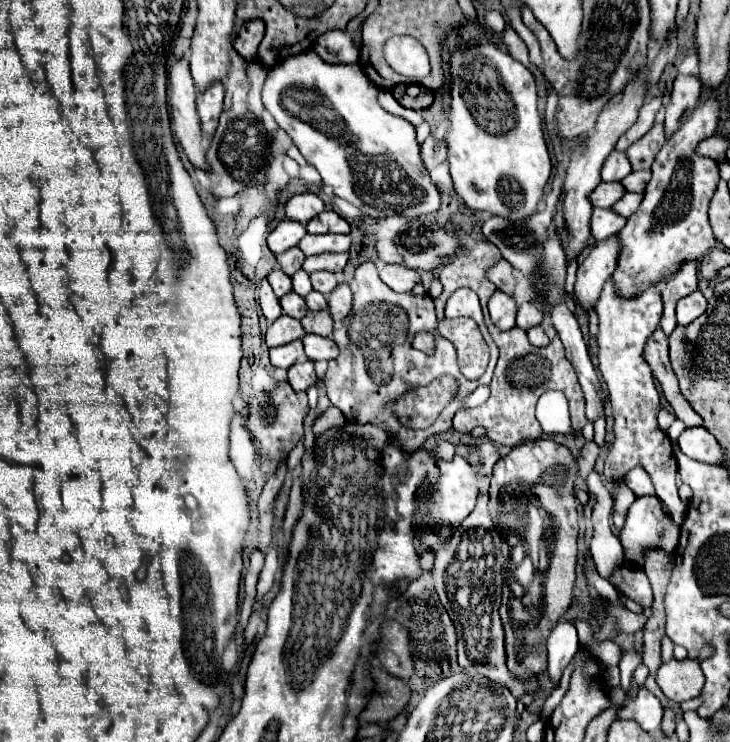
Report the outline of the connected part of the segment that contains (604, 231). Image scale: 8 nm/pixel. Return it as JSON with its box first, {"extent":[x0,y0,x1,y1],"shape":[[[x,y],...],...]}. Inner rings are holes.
{"extent":[590,208,626,242],"shape":[[[594,208],[592,218],[590,218],[590,232],[592,236],[600,242],[606,240],[608,236],[620,232],[626,224],[626,218],[618,216],[616,212],[608,210],[608,208]]]}

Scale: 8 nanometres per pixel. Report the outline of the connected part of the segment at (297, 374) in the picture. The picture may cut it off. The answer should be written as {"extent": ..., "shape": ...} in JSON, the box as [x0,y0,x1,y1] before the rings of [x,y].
{"extent":[288,360,316,392],"shape":[[[302,360],[302,362],[296,362],[294,366],[290,366],[290,368],[288,368],[288,384],[290,384],[292,390],[296,390],[296,392],[308,390],[312,384],[316,384],[314,362]]]}

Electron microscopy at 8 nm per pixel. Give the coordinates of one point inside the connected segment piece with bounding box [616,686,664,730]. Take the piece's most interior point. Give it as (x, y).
(645, 709)

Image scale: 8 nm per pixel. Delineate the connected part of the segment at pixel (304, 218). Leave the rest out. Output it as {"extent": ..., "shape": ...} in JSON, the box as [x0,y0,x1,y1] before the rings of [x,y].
{"extent":[284,194,324,224],"shape":[[[296,194],[292,196],[286,206],[284,206],[284,212],[286,212],[286,218],[290,220],[296,220],[300,224],[306,224],[310,218],[314,218],[316,214],[320,214],[324,210],[324,202],[316,196],[316,194]]]}

